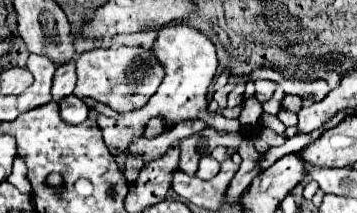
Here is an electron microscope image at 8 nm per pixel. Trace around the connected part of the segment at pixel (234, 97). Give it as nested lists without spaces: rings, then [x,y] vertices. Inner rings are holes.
[[[236,78],[234,92],[231,92],[228,95],[227,107],[229,107],[229,108],[233,108],[233,107],[237,106],[238,104],[240,104],[240,102],[242,101],[242,98],[243,98],[243,94],[244,94],[247,83],[239,83],[239,82],[237,82],[238,79],[239,78]]]

